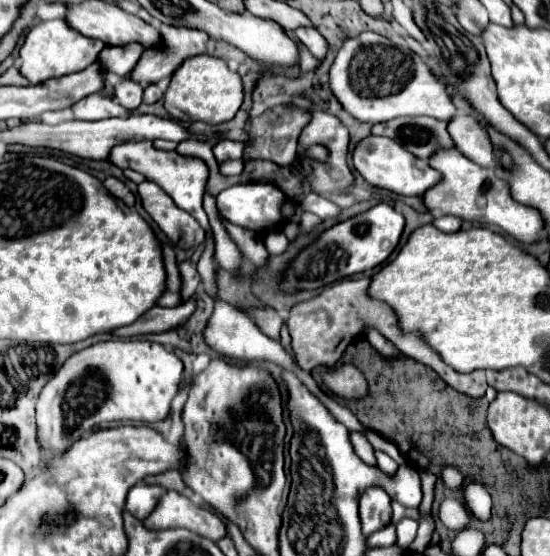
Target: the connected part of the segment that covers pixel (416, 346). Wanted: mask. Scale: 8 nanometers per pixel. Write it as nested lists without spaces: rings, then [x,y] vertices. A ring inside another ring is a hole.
[[[369,277],[345,279],[345,281],[339,281],[331,287],[325,287],[317,297],[303,301],[303,303],[297,303],[291,309],[287,325],[289,325],[289,335],[293,339],[291,345],[293,345],[293,351],[297,355],[297,363],[303,371],[311,371],[317,365],[333,367],[341,359],[347,345],[351,341],[355,341],[357,333],[365,333],[365,329],[371,327],[371,329],[377,329],[385,339],[389,339],[403,355],[435,369],[439,373],[439,377],[447,385],[457,389],[459,393],[475,397],[475,399],[485,395],[487,381],[485,381],[483,369],[471,371],[471,373],[459,373],[459,371],[451,369],[449,365],[445,365],[445,361],[439,357],[439,353],[435,353],[435,349],[431,349],[419,333],[403,333],[401,331],[401,327],[397,325],[397,315],[387,303],[371,299],[367,295],[369,283],[371,283]]]

